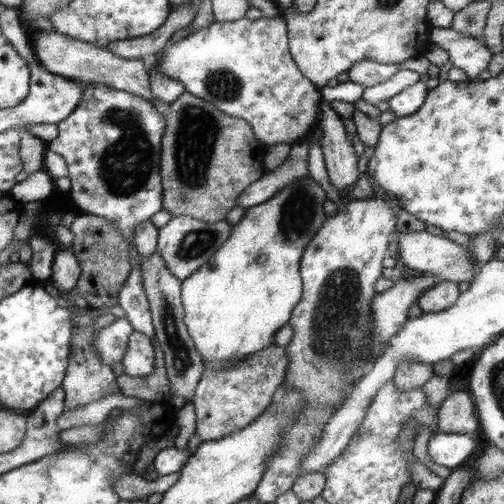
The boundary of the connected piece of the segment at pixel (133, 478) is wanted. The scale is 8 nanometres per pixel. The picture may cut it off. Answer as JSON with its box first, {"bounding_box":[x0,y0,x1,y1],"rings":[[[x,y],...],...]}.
{"bounding_box":[113,469,181,501],"rings":[[[181,469],[159,476],[155,481],[148,481],[137,474],[130,473],[118,477],[113,482],[113,491],[119,496],[119,500],[146,501],[154,493],[166,493],[181,477]]]}

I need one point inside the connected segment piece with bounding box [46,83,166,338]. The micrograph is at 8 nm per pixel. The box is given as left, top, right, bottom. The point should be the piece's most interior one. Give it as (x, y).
(111, 142)

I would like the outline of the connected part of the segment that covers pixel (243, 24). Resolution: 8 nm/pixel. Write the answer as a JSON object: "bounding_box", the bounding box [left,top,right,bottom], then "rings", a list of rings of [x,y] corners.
{"bounding_box":[156,14,320,147],"rings":[[[278,14],[275,18],[262,16],[258,20],[248,17],[234,22],[216,22],[200,29],[186,38],[171,41],[156,55],[163,75],[178,79],[185,90],[213,103],[226,115],[245,119],[253,128],[259,143],[270,147],[280,143],[301,143],[316,131],[320,93],[316,84],[310,82],[306,74],[292,60],[292,52],[288,52],[289,32],[286,32],[286,21]]]}

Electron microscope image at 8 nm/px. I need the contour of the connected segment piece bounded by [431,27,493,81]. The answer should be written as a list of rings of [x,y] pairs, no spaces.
[[[434,27],[431,38],[434,44],[448,52],[450,62],[463,70],[470,81],[477,80],[493,57],[483,40],[456,32],[452,28]]]

